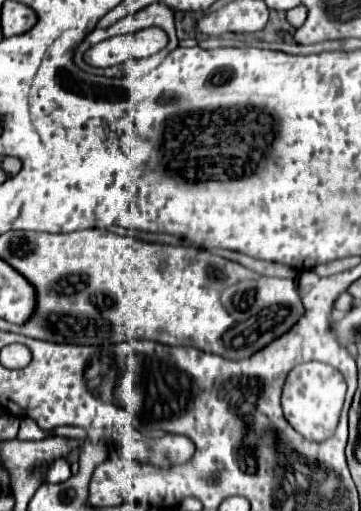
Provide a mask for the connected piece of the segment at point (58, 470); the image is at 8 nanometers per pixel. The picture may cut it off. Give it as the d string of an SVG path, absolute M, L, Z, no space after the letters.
M58 459L52 463L52 467L48 469L46 477L48 477L48 483L62 483L71 477L71 468L68 465L66 459Z

